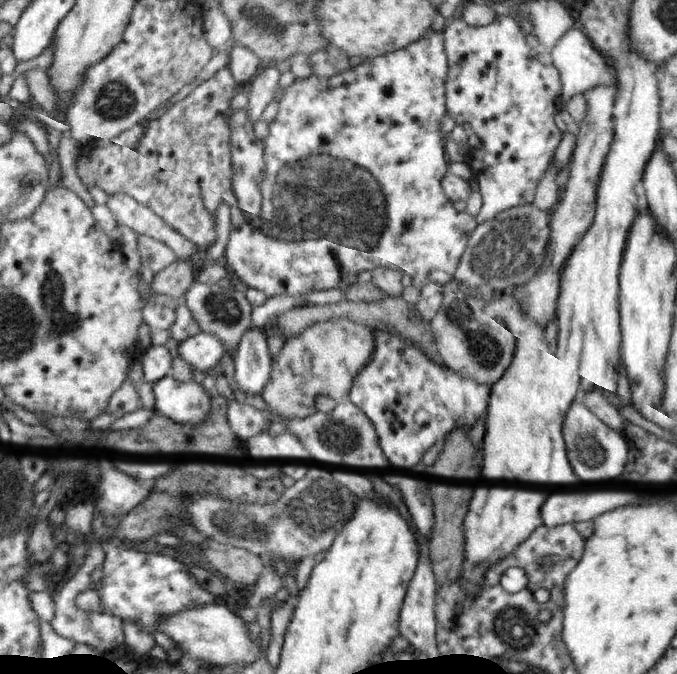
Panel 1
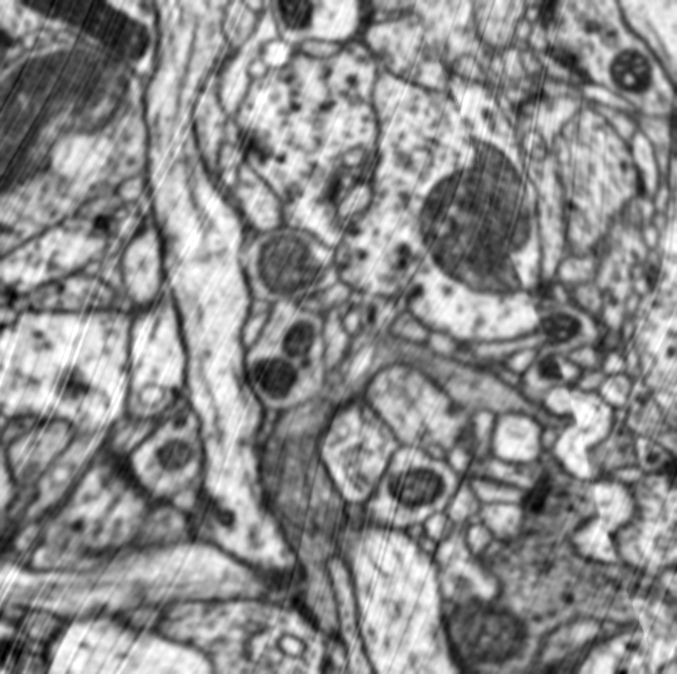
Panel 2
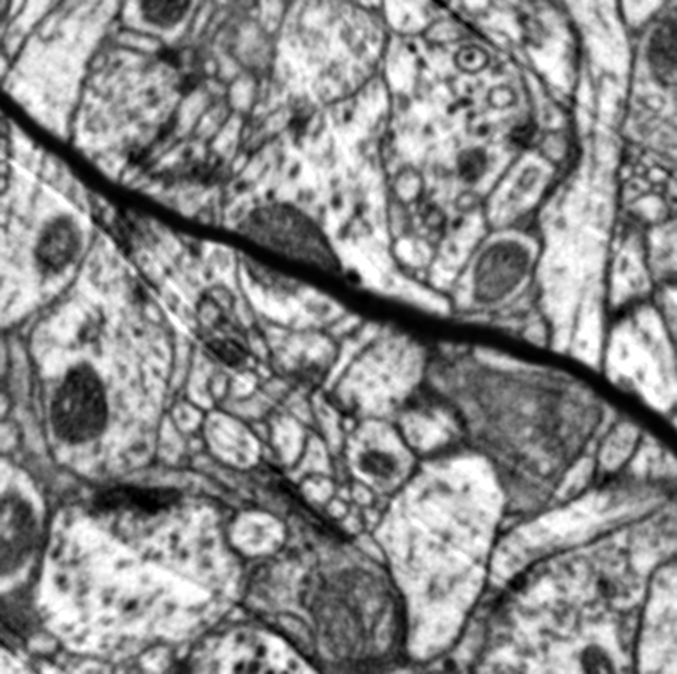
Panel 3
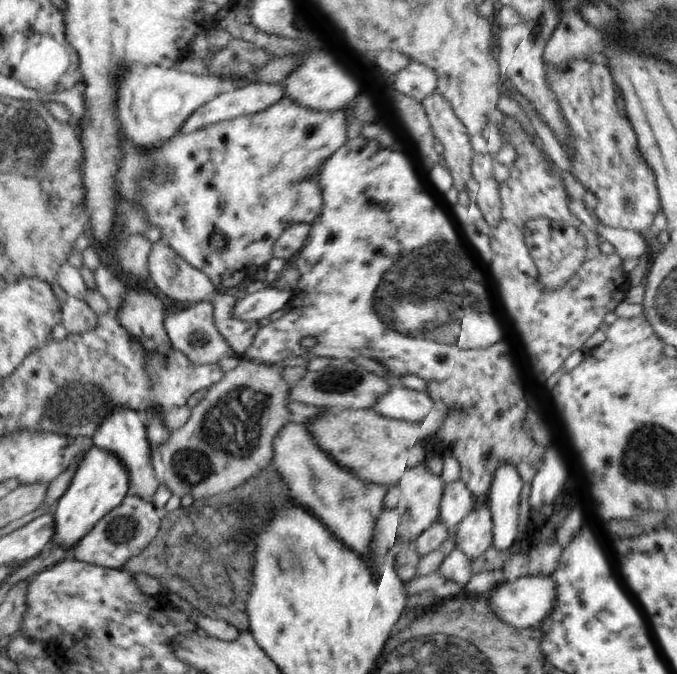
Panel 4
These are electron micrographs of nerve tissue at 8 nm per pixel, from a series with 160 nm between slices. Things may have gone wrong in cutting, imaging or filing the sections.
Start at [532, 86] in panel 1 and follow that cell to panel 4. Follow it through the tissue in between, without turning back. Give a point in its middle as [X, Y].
[223, 200]

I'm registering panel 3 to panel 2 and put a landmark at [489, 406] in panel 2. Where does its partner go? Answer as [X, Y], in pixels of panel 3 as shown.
[297, 388]

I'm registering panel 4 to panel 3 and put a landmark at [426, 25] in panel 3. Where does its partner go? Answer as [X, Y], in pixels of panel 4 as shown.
[291, 88]

